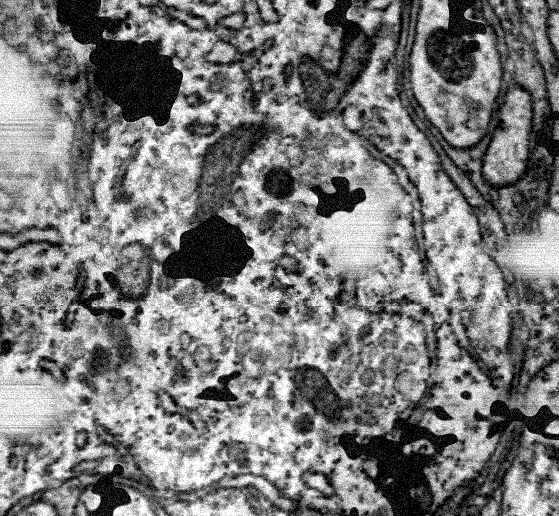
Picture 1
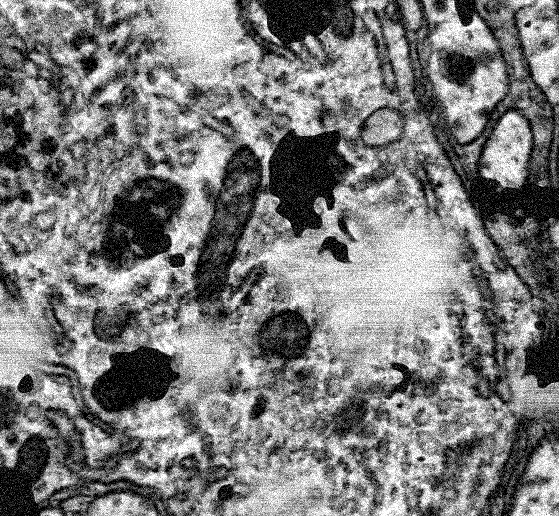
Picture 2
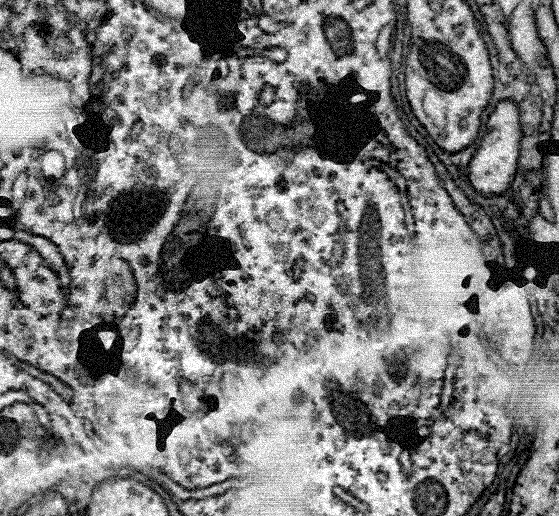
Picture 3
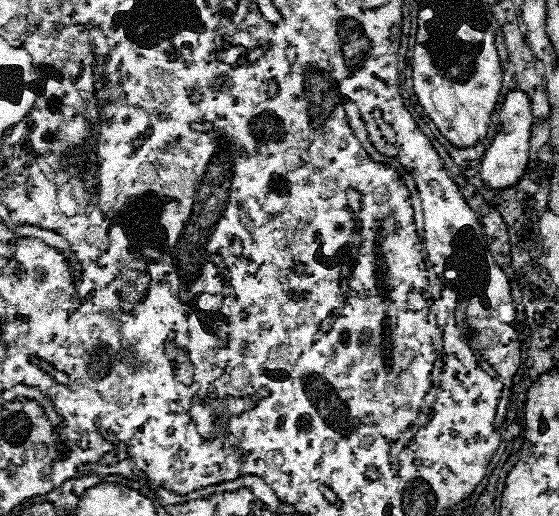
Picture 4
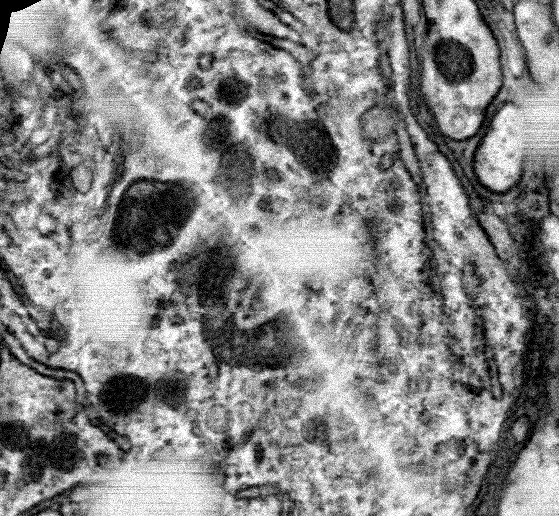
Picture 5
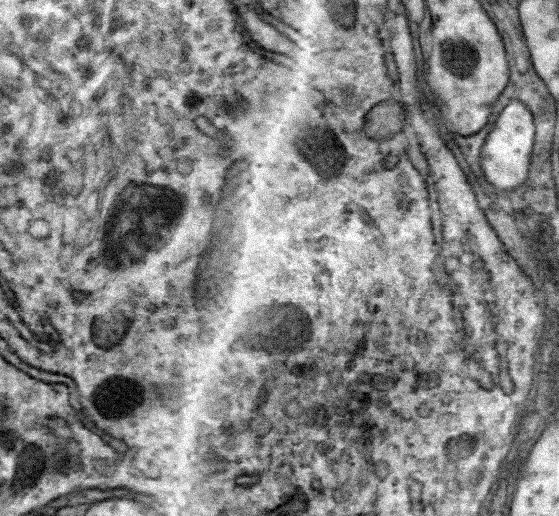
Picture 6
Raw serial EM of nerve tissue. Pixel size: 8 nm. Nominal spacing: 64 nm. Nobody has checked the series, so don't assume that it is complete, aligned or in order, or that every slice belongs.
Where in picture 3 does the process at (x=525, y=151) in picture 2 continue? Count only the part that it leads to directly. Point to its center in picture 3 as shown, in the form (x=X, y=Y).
(x=495, y=166)

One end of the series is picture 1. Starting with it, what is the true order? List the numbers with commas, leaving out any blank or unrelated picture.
1, 4, 3, 5, 6, 2

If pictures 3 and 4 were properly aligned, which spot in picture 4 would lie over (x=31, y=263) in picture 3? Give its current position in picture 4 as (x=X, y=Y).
(x=41, y=258)

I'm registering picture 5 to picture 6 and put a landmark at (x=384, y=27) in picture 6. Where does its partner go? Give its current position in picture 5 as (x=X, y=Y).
(x=380, y=30)

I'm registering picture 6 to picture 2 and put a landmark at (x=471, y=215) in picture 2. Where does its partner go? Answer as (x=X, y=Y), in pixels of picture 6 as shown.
(x=474, y=207)

